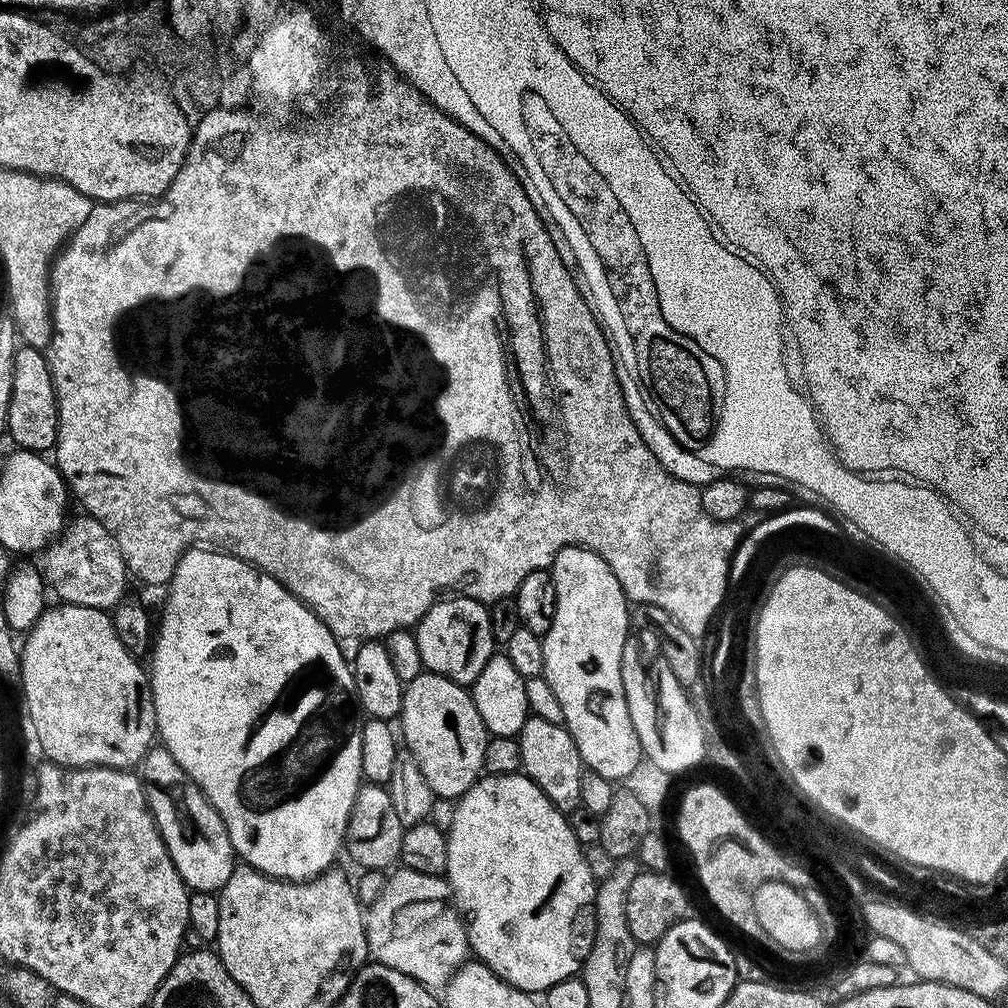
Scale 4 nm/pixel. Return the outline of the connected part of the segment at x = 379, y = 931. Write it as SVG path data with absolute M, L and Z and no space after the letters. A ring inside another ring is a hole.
M403 866L391 875L384 881L378 902L366 908L364 925L371 959L414 978L429 990L443 989L470 956L468 932L452 902L452 889L444 876L418 874L418 870Z

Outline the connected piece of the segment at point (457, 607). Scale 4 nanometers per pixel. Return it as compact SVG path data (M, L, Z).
M456 594L433 604L414 631L425 669L450 678L456 684L471 686L478 674L482 674L482 666L494 655L488 608L468 596Z

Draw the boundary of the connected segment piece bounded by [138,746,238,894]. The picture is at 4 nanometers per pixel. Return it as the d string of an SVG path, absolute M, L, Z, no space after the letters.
M163 747L149 748L138 765L138 775L144 781L144 793L158 830L170 850L170 858L187 882L189 889L197 892L219 893L230 874L236 869L238 857L232 848L230 834L222 818L193 780L174 762Z

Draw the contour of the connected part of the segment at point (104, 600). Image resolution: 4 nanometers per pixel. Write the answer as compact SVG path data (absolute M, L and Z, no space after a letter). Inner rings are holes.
M80 514L77 520L69 519L58 539L49 544L43 553L42 575L47 587L56 591L56 600L65 604L77 604L78 606L90 606L91 608L103 608L111 610L125 599L124 587L130 581L128 567L124 564L122 554L114 542L114 538L100 521L87 514Z

